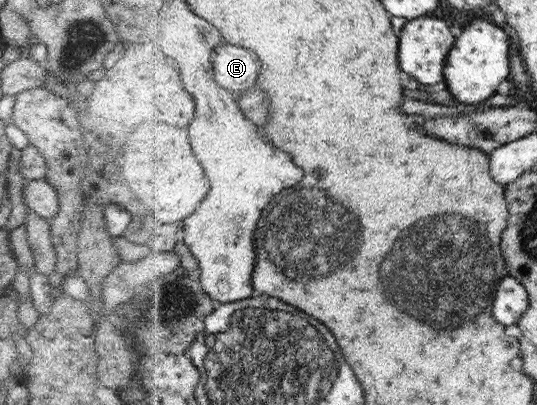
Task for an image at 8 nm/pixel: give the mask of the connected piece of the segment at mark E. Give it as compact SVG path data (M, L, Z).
M225 43L214 50L213 66L220 85L236 94L256 87L263 70L263 63L255 51Z

